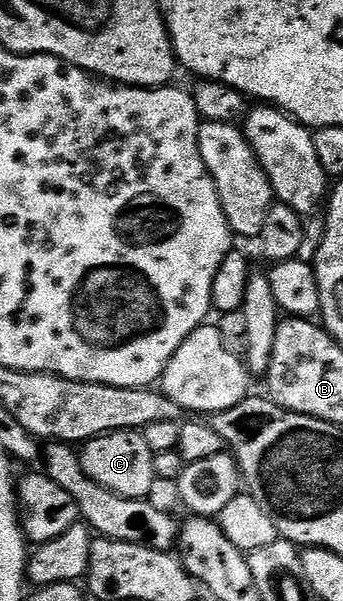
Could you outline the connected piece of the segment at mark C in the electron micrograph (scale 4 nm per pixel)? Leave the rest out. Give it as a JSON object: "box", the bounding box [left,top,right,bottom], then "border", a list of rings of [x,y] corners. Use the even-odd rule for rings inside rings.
{"box":[79,430,157,499],"border":[[[115,430],[112,434],[102,434],[82,443],[79,450],[81,468],[85,468],[85,476],[101,488],[109,488],[122,498],[150,499],[151,489],[157,486],[155,476],[155,453],[145,444],[145,436],[137,430]]]}

